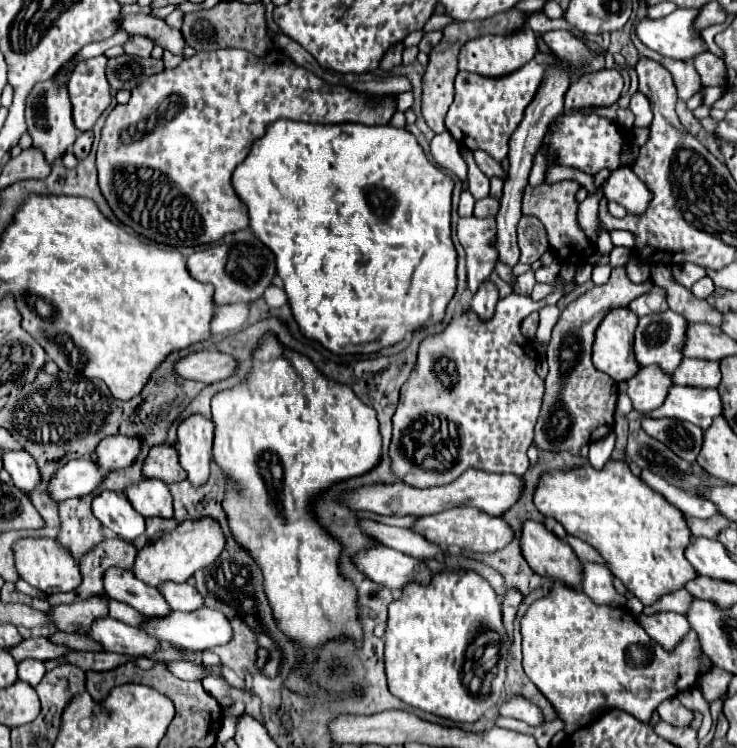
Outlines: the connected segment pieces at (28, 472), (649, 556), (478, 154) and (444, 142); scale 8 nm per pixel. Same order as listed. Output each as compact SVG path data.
M2 450L2 462L4 468L10 472L12 482L20 490L30 492L32 488L36 488L40 480L40 472L34 458L26 450Z
M608 460L602 470L596 470L592 464L584 464L578 468L552 470L540 476L538 488L534 492L534 504L544 516L552 516L558 520L568 534L584 540L594 546L600 556L610 564L610 570L622 584L644 604L654 604L660 596L682 588L688 580L696 576L692 564L684 556L684 548L690 540L690 530L686 526L684 514L670 504L662 494L656 494L650 486L632 474L628 464L620 460Z
M474 150L474 160L476 160L478 168L480 168L488 178L500 176L500 178L504 180L504 170L502 170L502 166L500 166L490 154L486 154L484 150Z
M448 132L436 134L436 136L432 138L432 142L430 142L430 152L432 152L434 160L436 160L442 168L454 172L462 182L466 180L466 172L468 172L466 162L464 162L464 158L460 156L458 144L454 142L454 138L452 138Z

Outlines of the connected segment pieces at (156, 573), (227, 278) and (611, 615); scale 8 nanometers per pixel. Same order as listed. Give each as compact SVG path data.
M198 518L198 520L184 520L174 530L158 534L154 540L150 538L146 546L138 552L132 572L138 580L146 582L148 586L158 586L164 580L172 582L186 582L196 570L210 566L226 546L226 534L216 518Z
M250 230L234 232L232 236L224 238L222 244L194 252L188 256L188 270L192 278L200 282L210 282L214 286L214 304L238 304L238 302L254 302L258 300L264 290L272 284L272 278L276 274L274 256L272 252L258 242L258 238Z
M554 582L548 596L538 598L530 604L526 614L520 620L522 628L522 654L524 654L524 672L538 686L538 690L552 702L558 710L558 716L566 724L566 732L574 732L580 726L586 726L594 712L600 708L620 708L630 712L642 722L648 722L656 706L678 694L682 688L694 686L696 680L710 668L712 660L702 652L698 636L690 630L682 642L668 652L662 644L648 638L644 628L636 618L622 606L604 606L592 602L584 592L576 592L564 582Z

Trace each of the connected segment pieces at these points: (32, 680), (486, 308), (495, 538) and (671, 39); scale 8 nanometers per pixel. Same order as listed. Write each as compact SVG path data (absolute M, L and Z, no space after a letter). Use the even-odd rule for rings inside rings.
M26 658L26 660L18 662L18 678L28 682L30 686L36 686L44 674L46 674L44 664L34 658Z
M486 280L480 284L478 292L474 294L472 298L472 310L482 316L482 318L490 318L494 314L494 308L496 308L496 302L498 302L498 288L492 280Z
M468 506L450 508L450 510L444 510L438 514L430 514L430 516L420 516L420 518L416 518L416 522L412 524L410 530L442 548L458 546L458 548L466 548L472 552L496 552L512 540L512 530L508 528L508 524L504 520L500 520L498 516L488 516L482 510L474 510Z
M678 8L664 18L644 18L636 24L636 36L650 50L670 56L676 60L692 60L696 54L704 52L704 40L694 36L692 22L698 10Z

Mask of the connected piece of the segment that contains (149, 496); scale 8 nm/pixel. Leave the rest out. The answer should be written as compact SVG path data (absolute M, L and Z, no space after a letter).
M142 478L138 484L130 484L124 492L142 516L172 516L172 496L168 486L158 478Z

